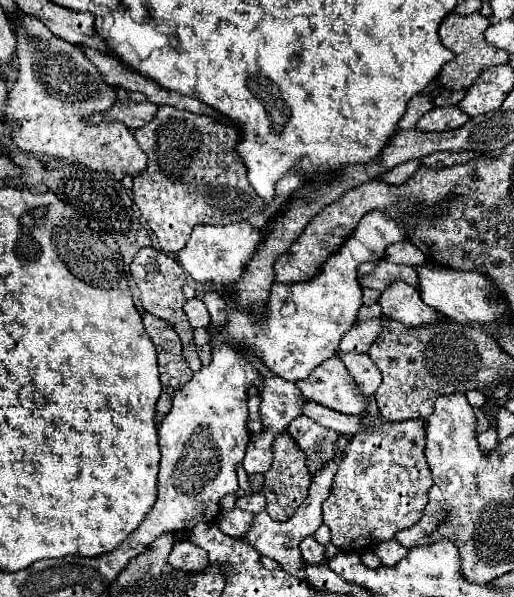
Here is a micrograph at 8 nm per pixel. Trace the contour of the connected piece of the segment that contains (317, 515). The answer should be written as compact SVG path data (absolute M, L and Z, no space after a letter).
M342 435L342 437L338 439L338 453L336 453L336 457L334 457L320 473L316 473L316 477L312 479L308 497L306 497L304 503L296 509L296 513L294 513L294 517L292 517L290 521L278 523L278 521L274 521L268 513L258 513L258 515L254 517L250 529L242 535L242 539L248 541L258 553L262 553L262 555L266 555L266 557L278 561L284 571L288 571L288 573L292 573L292 575L296 575L296 577L304 577L304 575L302 575L302 565L304 565L304 561L302 561L298 543L300 543L304 537L312 535L312 533L322 525L322 503L326 501L326 497L328 497L328 493L330 493L330 485L332 485L334 473L336 473L336 469L338 469L338 463L340 463L340 459L342 459L342 453L344 453L346 443L348 443L348 437Z

